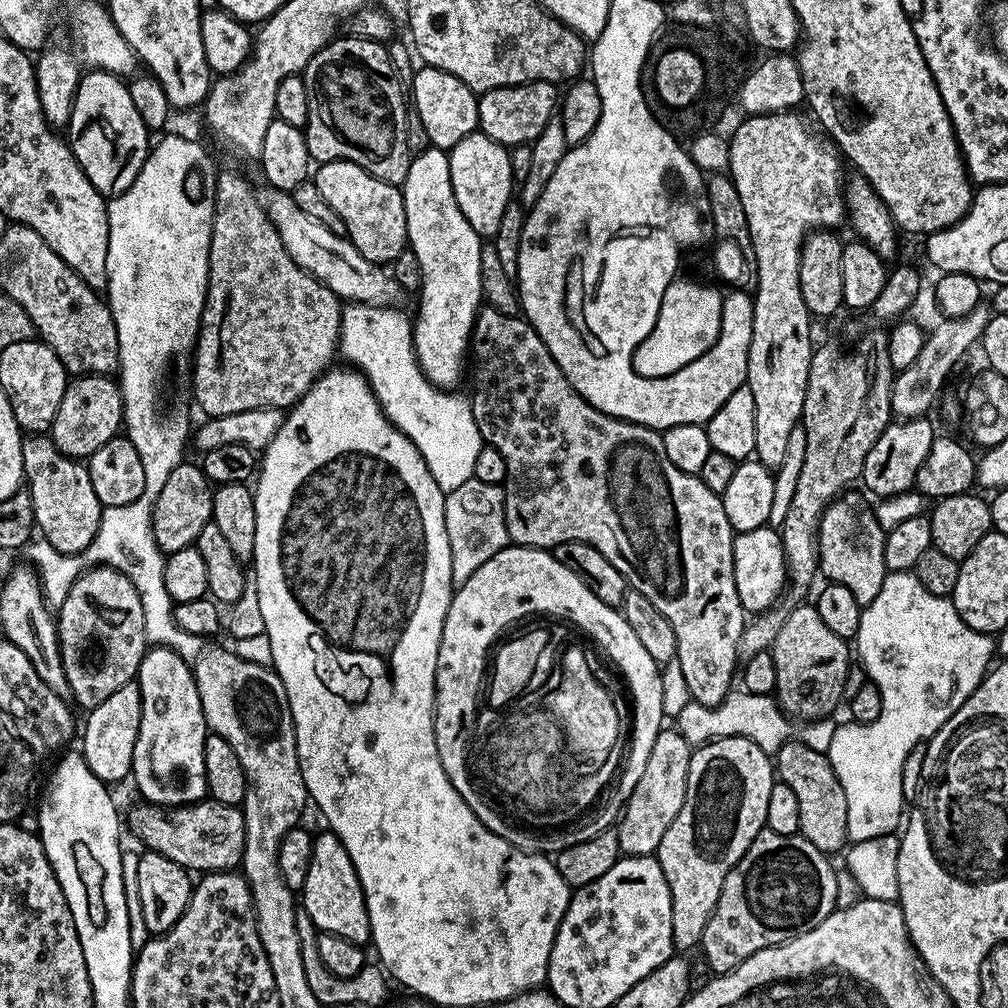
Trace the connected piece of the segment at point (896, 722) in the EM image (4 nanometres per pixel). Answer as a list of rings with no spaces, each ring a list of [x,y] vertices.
[[[889,572],[882,582],[882,590],[878,590],[878,598],[861,607],[854,656],[860,659],[868,675],[865,677],[878,686],[882,694],[882,714],[878,714],[874,722],[861,725],[856,730],[860,732],[854,733],[844,726],[837,727],[830,750],[826,753],[838,782],[845,790],[847,834],[851,843],[891,835],[899,829],[904,816],[902,808],[906,806],[902,794],[902,766],[910,750],[921,742],[931,740],[932,735],[954,713],[969,703],[968,699],[977,695],[976,687],[988,675],[993,663],[994,640],[989,633],[966,626],[951,599],[930,594],[930,590],[926,590],[926,586],[922,586],[912,572]]]

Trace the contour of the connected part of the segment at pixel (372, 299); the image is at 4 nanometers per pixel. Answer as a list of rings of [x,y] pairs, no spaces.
[[[264,186],[259,189],[258,195],[270,222],[274,222],[274,230],[278,230],[278,238],[282,238],[282,246],[286,246],[286,254],[294,258],[303,272],[311,274],[318,283],[324,284],[335,296],[339,296],[341,301],[381,306],[403,305],[400,303],[406,299],[406,293],[398,286],[391,271],[373,266],[366,258],[362,258],[347,235],[339,236],[326,230],[322,222],[317,222],[298,207],[298,202],[294,202],[290,192]]]

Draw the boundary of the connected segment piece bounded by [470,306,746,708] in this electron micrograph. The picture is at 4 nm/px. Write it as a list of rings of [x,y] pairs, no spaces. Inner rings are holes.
[[[484,306],[476,313],[476,321],[472,327],[470,341],[470,364],[472,360],[472,392],[470,403],[474,422],[480,431],[480,439],[487,447],[496,448],[502,458],[506,458],[506,478],[503,482],[504,513],[506,514],[506,530],[509,541],[513,545],[525,548],[542,548],[551,550],[562,542],[586,542],[603,554],[622,574],[631,591],[646,594],[662,614],[666,614],[666,622],[674,626],[674,634],[678,634],[678,650],[675,660],[682,666],[682,675],[686,678],[686,686],[690,690],[692,700],[702,706],[717,708],[720,703],[733,691],[732,675],[738,672],[740,660],[740,639],[746,623],[746,613],[742,602],[738,598],[738,586],[734,582],[734,546],[732,545],[733,531],[726,518],[724,501],[717,493],[710,491],[700,481],[699,475],[678,470],[670,458],[666,458],[664,437],[657,429],[647,428],[645,424],[631,424],[629,420],[620,420],[616,416],[608,416],[592,405],[589,400],[583,400],[572,389],[572,384],[562,374],[558,362],[546,350],[546,342],[534,330],[534,326],[524,319],[523,315],[511,316],[502,314],[498,310]]]

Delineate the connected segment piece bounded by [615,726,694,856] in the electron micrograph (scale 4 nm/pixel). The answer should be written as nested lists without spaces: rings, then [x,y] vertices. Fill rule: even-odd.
[[[674,726],[661,728],[658,738],[654,738],[650,758],[646,758],[646,766],[642,769],[642,778],[638,778],[638,786],[627,793],[624,810],[615,825],[618,846],[624,856],[651,856],[658,850],[662,834],[670,830],[670,822],[674,822],[678,810],[682,810],[693,751],[693,745],[688,744]]]

